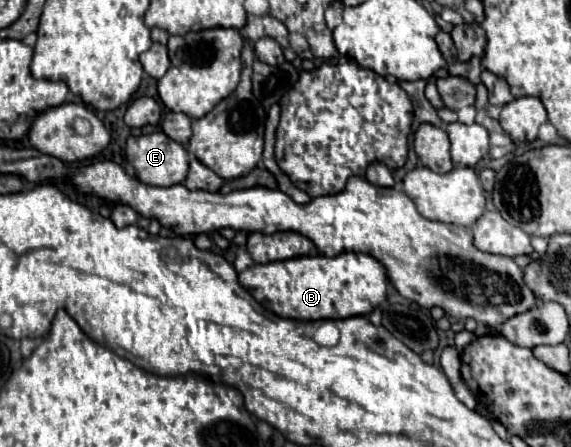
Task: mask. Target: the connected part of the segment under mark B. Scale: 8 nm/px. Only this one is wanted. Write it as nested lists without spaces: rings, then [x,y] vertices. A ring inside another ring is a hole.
[[[341,253],[335,257],[295,257],[287,261],[273,261],[253,265],[239,273],[239,283],[279,317],[299,321],[319,319],[347,319],[351,315],[369,315],[387,299],[387,273],[385,267],[371,255]]]

